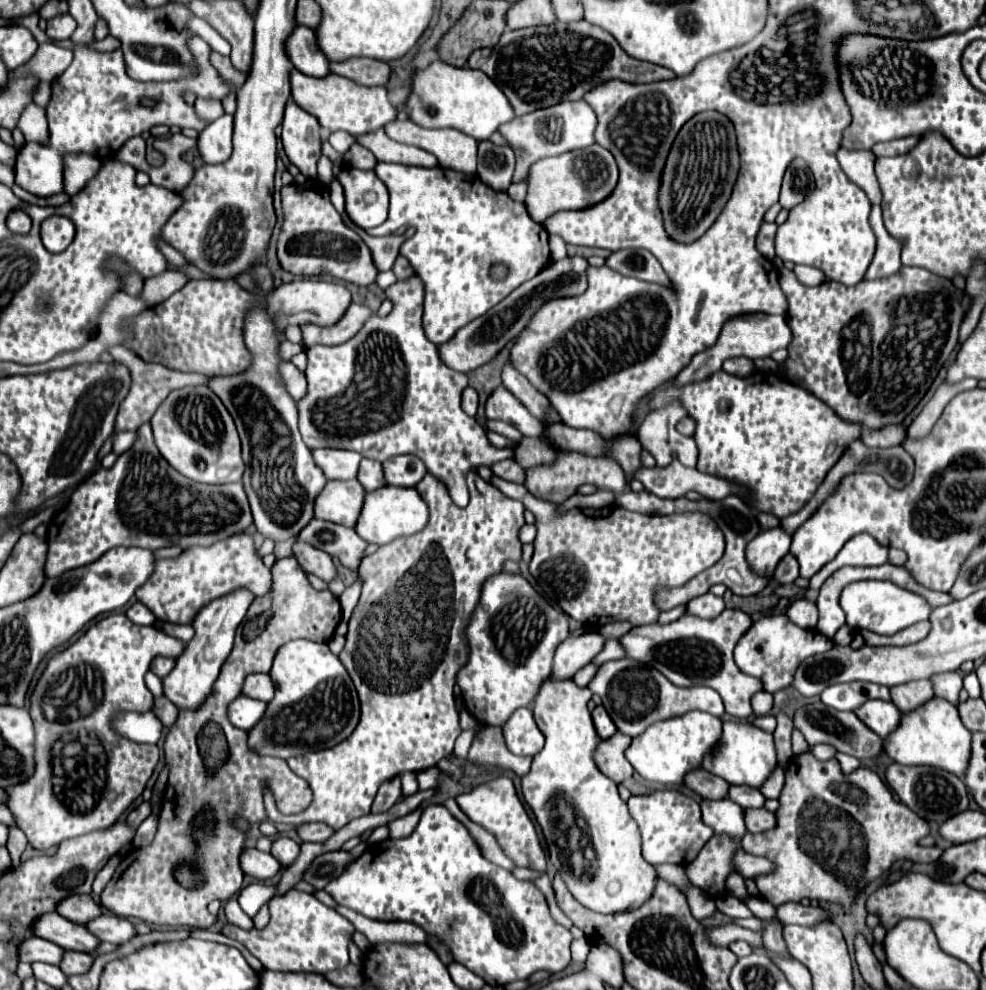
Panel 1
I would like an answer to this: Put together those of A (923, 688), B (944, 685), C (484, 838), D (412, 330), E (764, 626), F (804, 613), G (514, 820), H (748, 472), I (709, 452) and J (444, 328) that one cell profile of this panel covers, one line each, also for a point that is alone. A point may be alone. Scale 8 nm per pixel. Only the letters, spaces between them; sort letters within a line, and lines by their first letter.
A
B
C
D
E
F
G
H I
J

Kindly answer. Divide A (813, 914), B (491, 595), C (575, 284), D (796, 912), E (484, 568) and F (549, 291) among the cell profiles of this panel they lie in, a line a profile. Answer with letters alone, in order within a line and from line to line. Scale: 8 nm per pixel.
A D
B
C F
E

